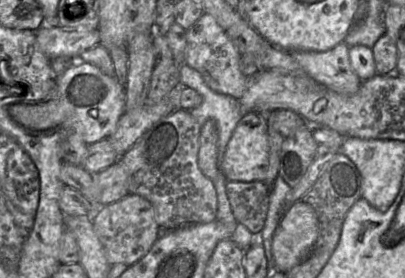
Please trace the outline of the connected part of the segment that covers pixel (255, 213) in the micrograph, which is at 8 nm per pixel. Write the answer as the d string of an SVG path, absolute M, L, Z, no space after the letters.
M227 181L225 188L237 222L254 235L260 235L267 218L270 187L262 181Z

